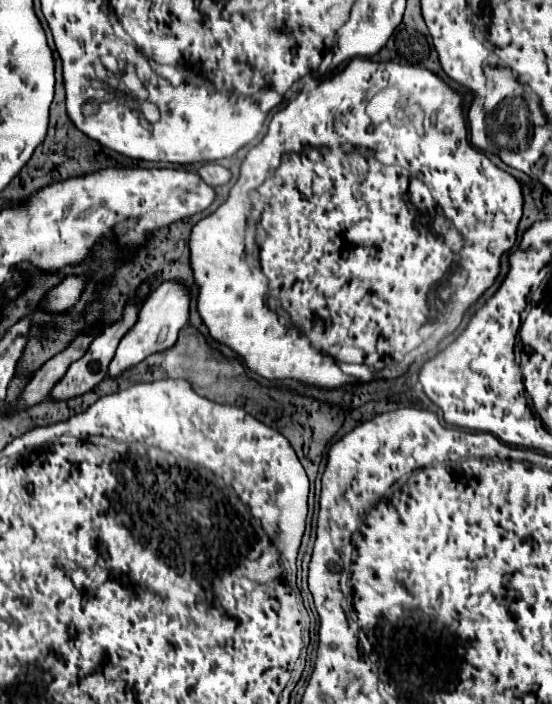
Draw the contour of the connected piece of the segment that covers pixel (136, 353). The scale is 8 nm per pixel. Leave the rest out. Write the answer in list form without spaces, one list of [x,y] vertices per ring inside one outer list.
[[[166,280],[162,282],[150,296],[148,300],[142,304],[140,314],[138,314],[138,322],[132,326],[132,330],[128,330],[128,334],[122,338],[114,360],[110,362],[110,376],[118,376],[122,374],[126,368],[142,362],[146,356],[158,352],[158,350],[166,350],[170,346],[174,346],[180,328],[184,328],[190,320],[190,290],[186,284],[182,284],[180,280]]]

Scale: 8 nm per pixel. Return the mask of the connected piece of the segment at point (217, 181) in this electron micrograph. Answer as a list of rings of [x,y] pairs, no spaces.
[[[204,164],[198,174],[210,184],[210,186],[222,186],[226,182],[230,182],[232,178],[232,172],[224,166],[218,166],[218,164]]]

